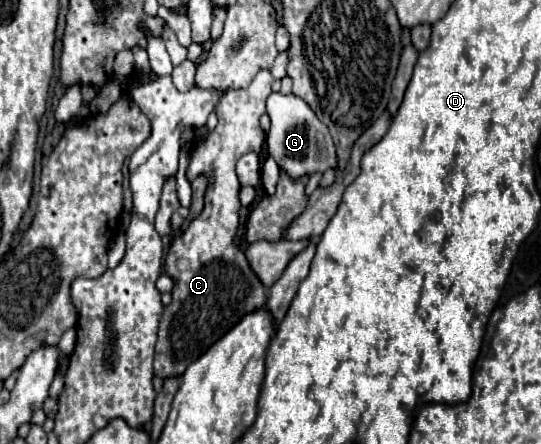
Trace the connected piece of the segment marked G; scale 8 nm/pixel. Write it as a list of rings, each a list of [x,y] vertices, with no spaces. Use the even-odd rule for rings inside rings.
[[[272,92],[268,96],[268,116],[272,120],[272,128],[268,132],[268,152],[274,156],[278,166],[286,170],[292,178],[300,178],[304,174],[326,172],[328,168],[338,168],[336,146],[328,132],[328,126],[316,118],[314,110],[296,94]]]

